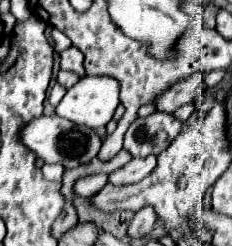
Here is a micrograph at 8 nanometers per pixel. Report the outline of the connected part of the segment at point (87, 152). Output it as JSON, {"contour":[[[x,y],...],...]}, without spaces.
{"contour":[[[41,116],[33,122],[29,122],[21,132],[21,140],[41,160],[45,160],[49,164],[63,164],[65,168],[77,168],[79,164],[91,162],[101,148],[101,138],[97,136],[95,130],[91,130],[87,126],[77,126],[59,116]]]}

